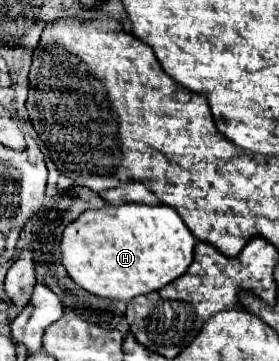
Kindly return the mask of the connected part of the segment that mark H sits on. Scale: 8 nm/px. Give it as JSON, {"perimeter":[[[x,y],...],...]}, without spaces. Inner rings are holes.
{"perimeter":[[[126,202],[124,206],[102,206],[98,210],[82,212],[76,220],[72,220],[62,234],[60,250],[62,262],[68,270],[68,276],[90,294],[124,300],[130,302],[140,294],[150,294],[160,290],[162,286],[174,282],[182,276],[192,264],[192,250],[196,238],[184,224],[184,220],[176,214],[176,210],[158,204],[158,206],[136,206],[136,202]]]}

